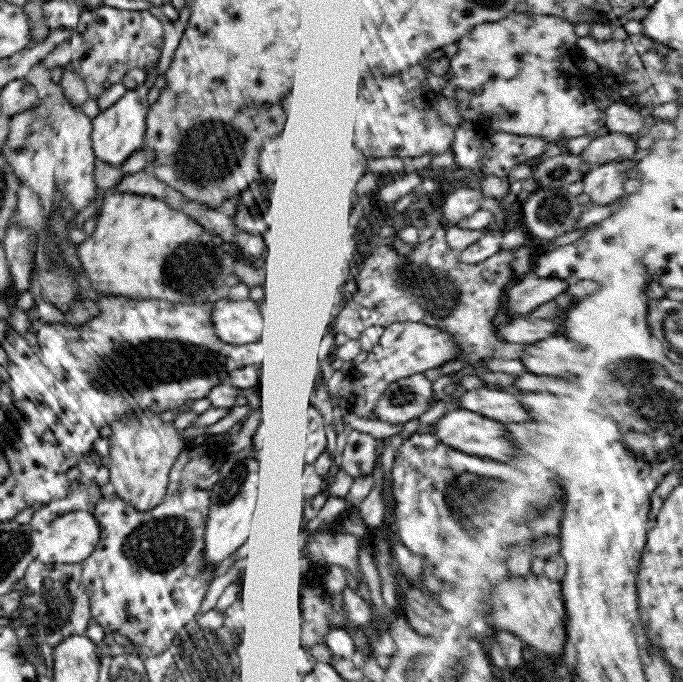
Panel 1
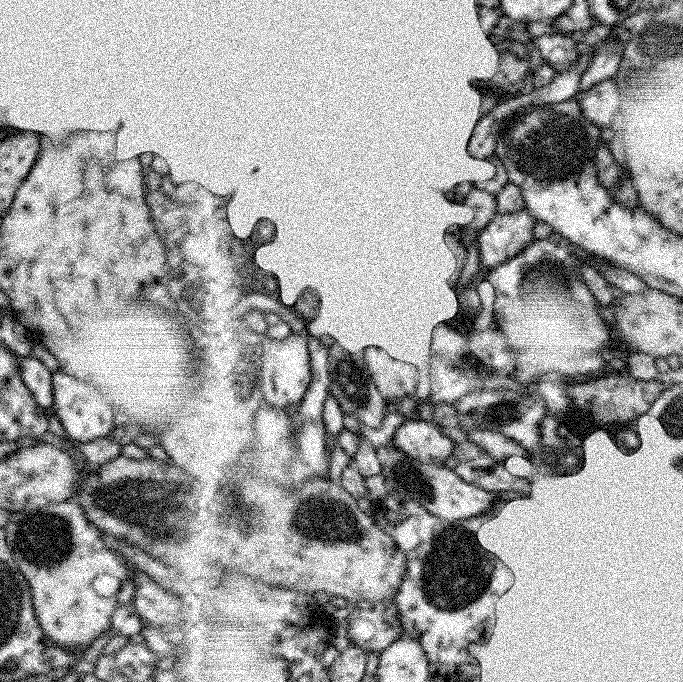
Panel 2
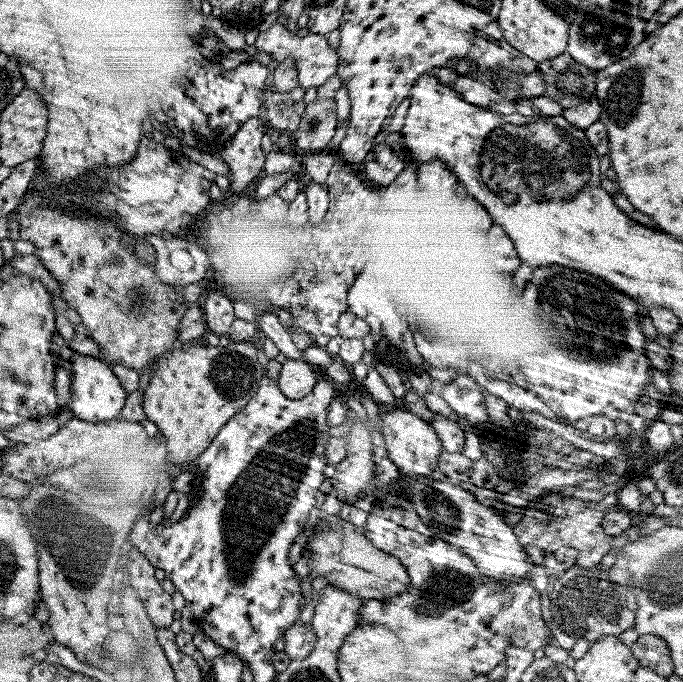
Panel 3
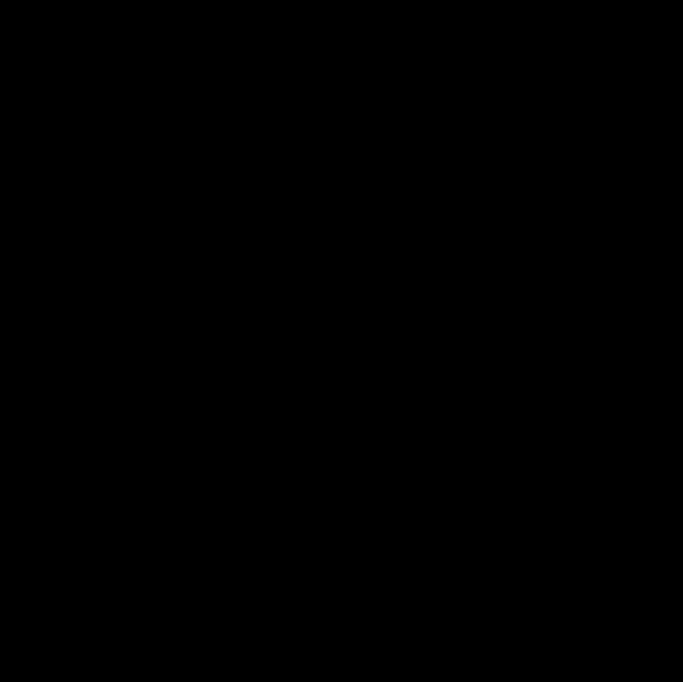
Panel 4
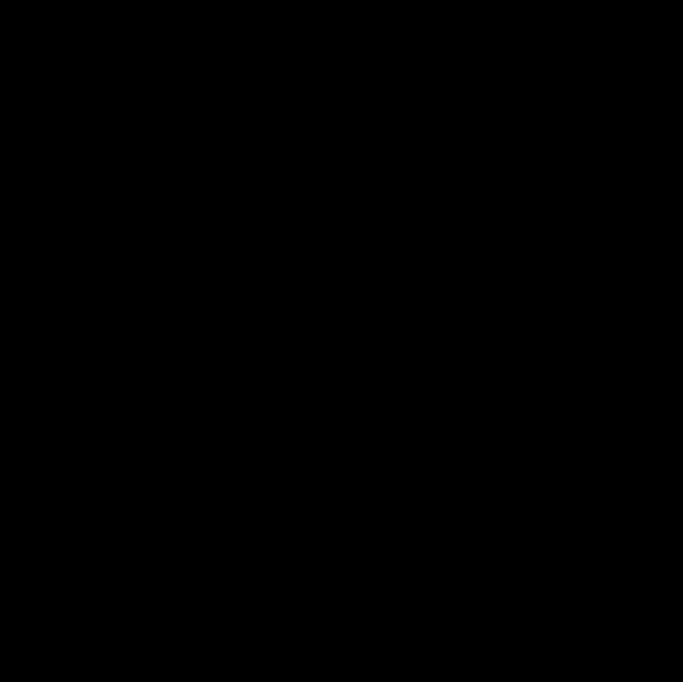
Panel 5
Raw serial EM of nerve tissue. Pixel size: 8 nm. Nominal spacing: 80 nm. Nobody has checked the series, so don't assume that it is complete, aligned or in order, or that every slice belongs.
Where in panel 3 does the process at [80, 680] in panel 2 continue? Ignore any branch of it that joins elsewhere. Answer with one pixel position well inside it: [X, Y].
[123, 646]

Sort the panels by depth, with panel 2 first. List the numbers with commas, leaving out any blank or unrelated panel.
2, 1, 3

